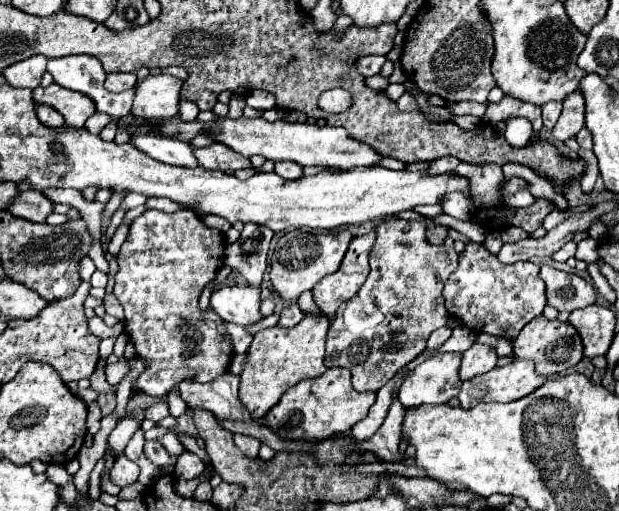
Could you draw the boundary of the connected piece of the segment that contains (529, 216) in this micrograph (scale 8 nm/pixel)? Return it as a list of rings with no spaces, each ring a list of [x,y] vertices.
[[[536,199],[536,203],[534,203],[532,207],[528,207],[528,209],[518,209],[518,213],[516,213],[516,217],[514,217],[514,225],[518,225],[518,227],[522,227],[524,231],[532,233],[532,231],[536,231],[536,229],[542,225],[544,217],[546,217],[554,207],[556,207],[556,205],[554,205],[552,201]]]

